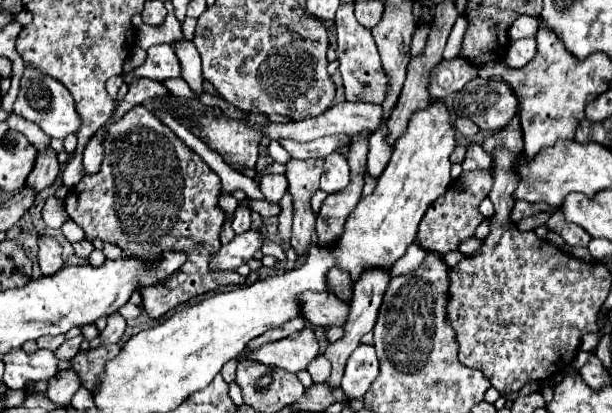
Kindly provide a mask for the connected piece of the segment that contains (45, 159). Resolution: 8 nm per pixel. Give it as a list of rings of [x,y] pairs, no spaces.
[[[47,145],[47,149],[37,155],[37,163],[35,169],[31,171],[31,177],[27,177],[27,185],[35,187],[37,191],[43,191],[55,181],[57,173],[59,173],[57,153],[51,149],[51,145]]]

